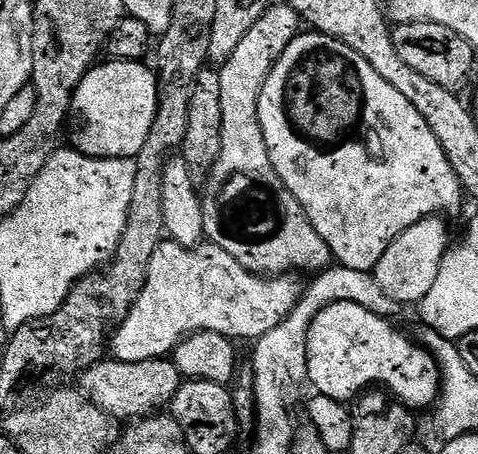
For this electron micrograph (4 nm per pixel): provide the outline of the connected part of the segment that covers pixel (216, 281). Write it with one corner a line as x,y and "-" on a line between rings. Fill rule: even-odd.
166,239
151,254
151,266
147,270
147,282
133,307
120,321
117,333
111,336
111,352
116,359
123,362
147,362
168,357
176,348
180,340
184,340
192,332
214,332
223,334
234,342
249,340
255,342
267,330
275,330
287,314
291,314
293,307
299,302
303,291
300,279
292,275
284,276
257,276
249,272
227,250
219,246
202,242
196,248
185,248
174,240

